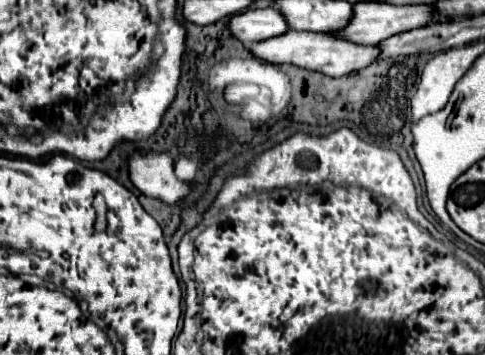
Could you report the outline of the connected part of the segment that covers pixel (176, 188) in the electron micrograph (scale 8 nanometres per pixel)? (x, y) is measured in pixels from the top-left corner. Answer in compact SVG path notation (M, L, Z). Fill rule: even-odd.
M135 152L129 158L133 184L151 198L175 204L189 192L189 186L175 176L173 158L171 152Z

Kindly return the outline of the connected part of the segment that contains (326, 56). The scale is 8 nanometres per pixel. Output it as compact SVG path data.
M289 30L287 34L279 38L269 38L265 42L257 42L249 46L249 50L271 64L295 64L305 70L313 72L323 72L327 76L345 76L351 72L359 72L367 68L369 64L377 62L381 58L381 48L379 46L361 46L355 42L349 42L341 36L331 36L331 34L319 34L319 32L297 32Z

